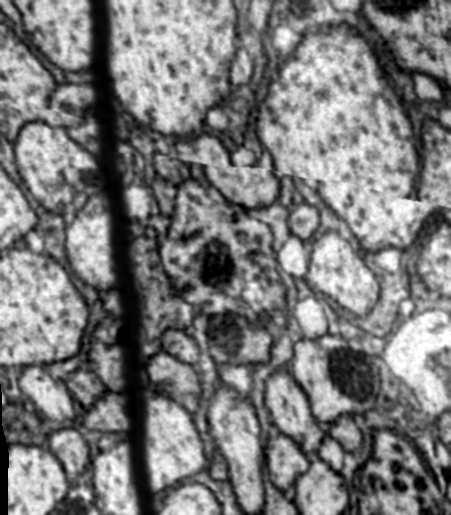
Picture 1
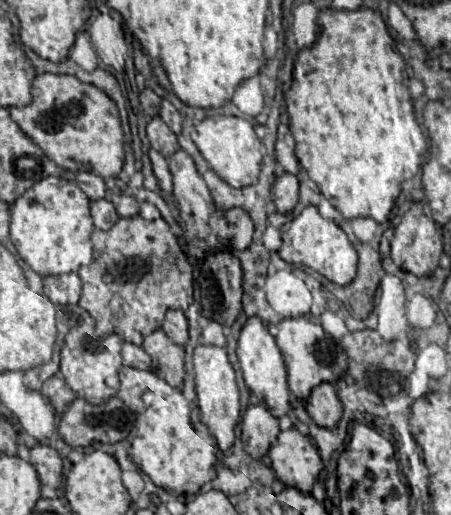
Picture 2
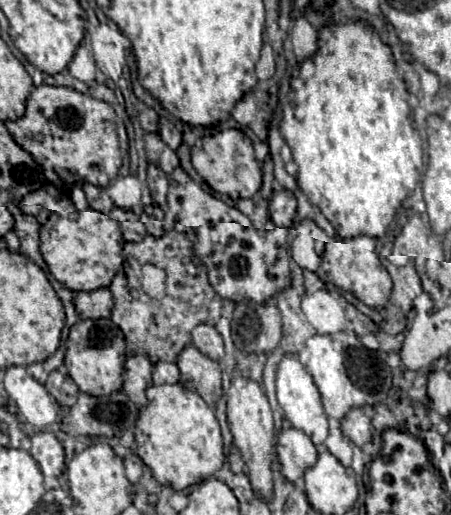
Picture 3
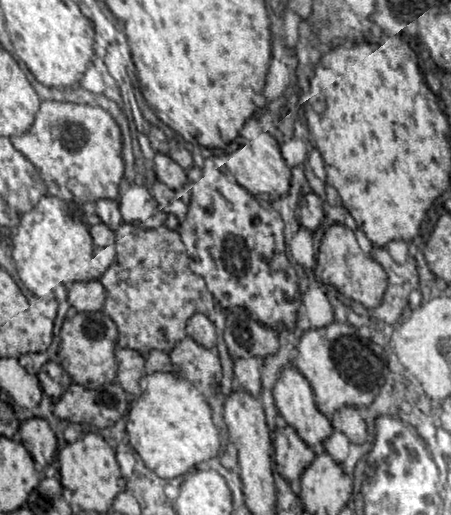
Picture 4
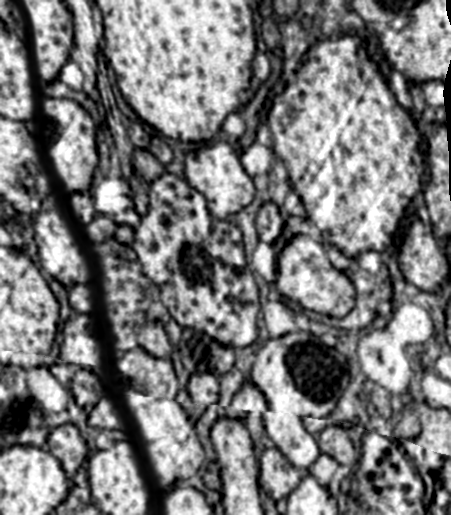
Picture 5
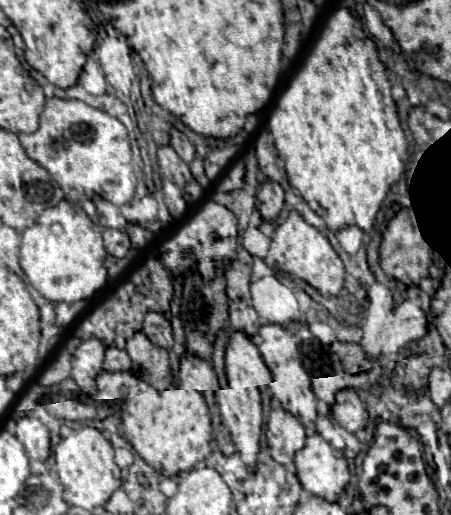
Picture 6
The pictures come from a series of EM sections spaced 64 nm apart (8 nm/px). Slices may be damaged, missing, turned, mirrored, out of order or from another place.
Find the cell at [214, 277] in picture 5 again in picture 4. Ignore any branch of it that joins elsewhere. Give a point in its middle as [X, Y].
[238, 246]

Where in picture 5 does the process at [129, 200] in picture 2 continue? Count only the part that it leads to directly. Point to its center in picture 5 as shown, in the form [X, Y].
[101, 229]

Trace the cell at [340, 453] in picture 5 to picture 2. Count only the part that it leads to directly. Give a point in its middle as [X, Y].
[324, 409]

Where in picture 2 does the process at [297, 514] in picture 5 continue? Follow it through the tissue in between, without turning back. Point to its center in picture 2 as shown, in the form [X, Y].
[297, 464]

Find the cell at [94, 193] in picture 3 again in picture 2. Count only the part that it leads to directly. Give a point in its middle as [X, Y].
[94, 186]

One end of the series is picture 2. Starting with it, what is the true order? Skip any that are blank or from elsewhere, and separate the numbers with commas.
2, 6, 3, 1, 4, 5

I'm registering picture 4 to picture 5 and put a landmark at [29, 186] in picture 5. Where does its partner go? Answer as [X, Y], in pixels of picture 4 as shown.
[11, 202]

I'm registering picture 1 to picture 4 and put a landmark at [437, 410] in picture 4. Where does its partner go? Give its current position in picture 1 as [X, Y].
[435, 423]

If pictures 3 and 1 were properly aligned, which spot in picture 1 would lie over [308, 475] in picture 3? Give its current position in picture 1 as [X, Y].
[297, 477]

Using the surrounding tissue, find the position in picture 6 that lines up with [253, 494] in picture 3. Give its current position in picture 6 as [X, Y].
[244, 481]

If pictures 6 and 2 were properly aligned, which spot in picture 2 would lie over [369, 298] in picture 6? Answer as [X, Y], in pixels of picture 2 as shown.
[381, 292]

